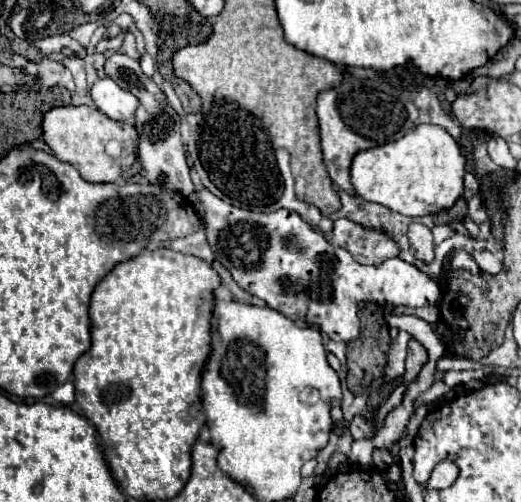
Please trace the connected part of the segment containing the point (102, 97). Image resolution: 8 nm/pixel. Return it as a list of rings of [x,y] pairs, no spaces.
[[[98,78],[90,90],[90,96],[100,112],[112,120],[132,122],[134,110],[138,108],[138,98],[122,90],[112,78]]]

